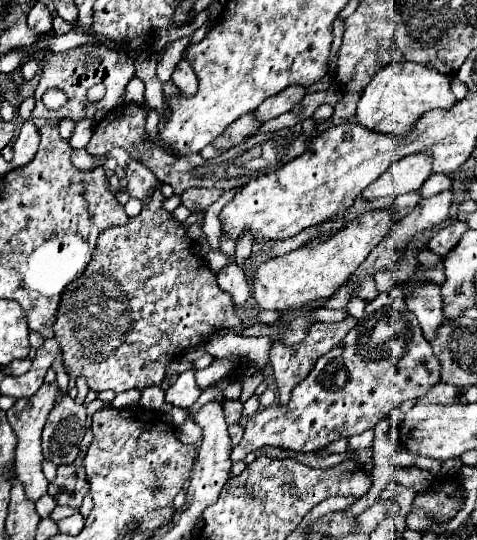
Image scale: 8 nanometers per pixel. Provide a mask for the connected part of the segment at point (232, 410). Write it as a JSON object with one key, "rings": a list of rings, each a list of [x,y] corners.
{"rings":[[[226,400],[224,404],[224,416],[226,416],[226,422],[228,424],[236,424],[240,422],[240,414],[242,414],[242,400]]]}

